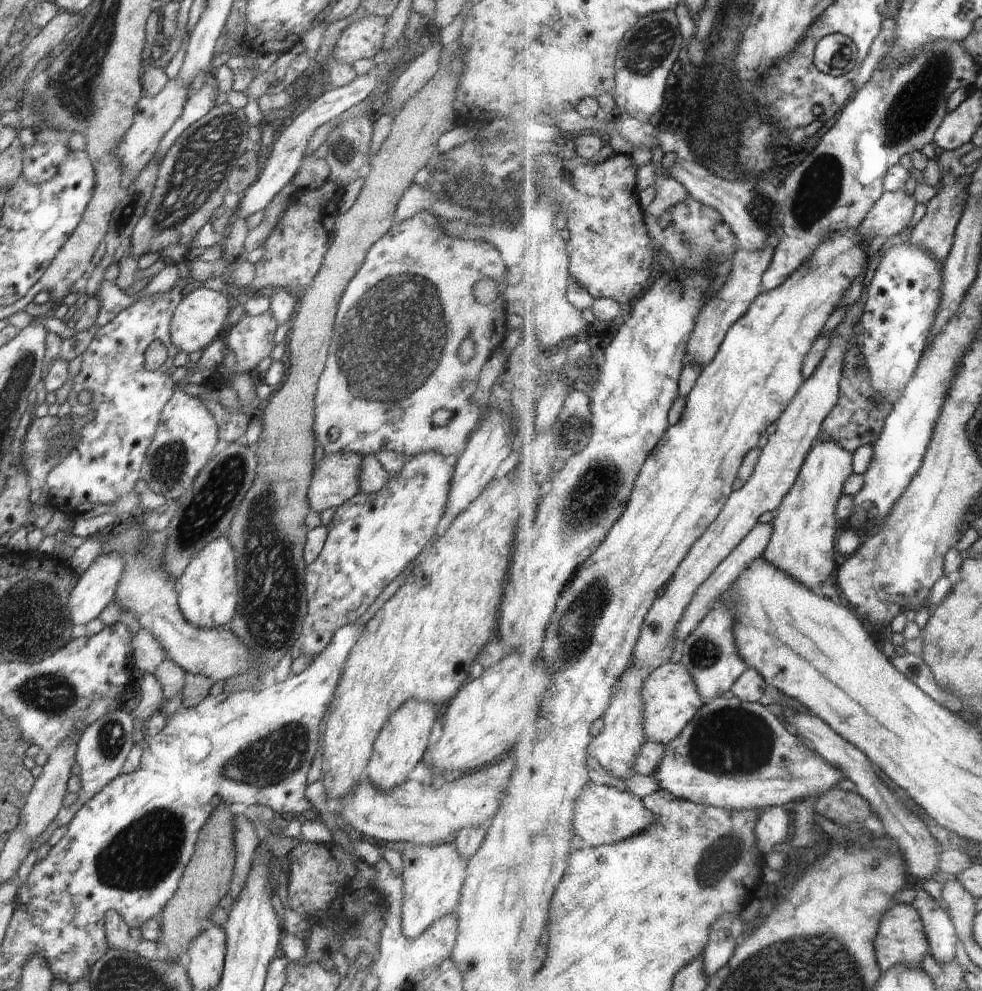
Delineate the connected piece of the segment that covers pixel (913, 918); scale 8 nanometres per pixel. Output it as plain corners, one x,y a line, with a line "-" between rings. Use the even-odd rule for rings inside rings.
898,903
883,918
883,926
876,939
877,955
884,974
898,965
906,965
911,969
923,969
927,954
931,952
927,928
923,916
914,904

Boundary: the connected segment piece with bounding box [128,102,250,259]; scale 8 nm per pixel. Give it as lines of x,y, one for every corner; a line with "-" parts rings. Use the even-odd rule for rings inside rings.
223,103
213,105
213,107
202,118
194,121
170,147
170,150
163,156
159,164
155,187
145,208
142,218
134,226
131,238
128,242
131,255
139,259
146,252
159,252
161,254
164,248
170,244
186,244
190,250
192,239
205,224
210,222
214,212
224,205
224,196
229,193
226,182
228,182
229,172
234,170
237,157
250,150
248,142
248,119
244,115
243,108
236,108
233,103

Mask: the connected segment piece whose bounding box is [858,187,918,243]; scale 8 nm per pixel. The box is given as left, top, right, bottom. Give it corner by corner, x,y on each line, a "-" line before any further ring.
907,187
902,190
888,191
869,212
866,220
858,228
861,237
869,243
878,236
894,236
906,230
916,214
918,200

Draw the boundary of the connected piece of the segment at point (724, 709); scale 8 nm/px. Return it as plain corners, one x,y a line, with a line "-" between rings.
720,696
707,704
684,732
667,745
667,755
658,772
661,788
674,796
707,807
733,808
734,811
766,810
810,799
812,795
820,796
838,786
844,778
843,771
832,766
818,750
797,738
774,709
736,696
731,699

